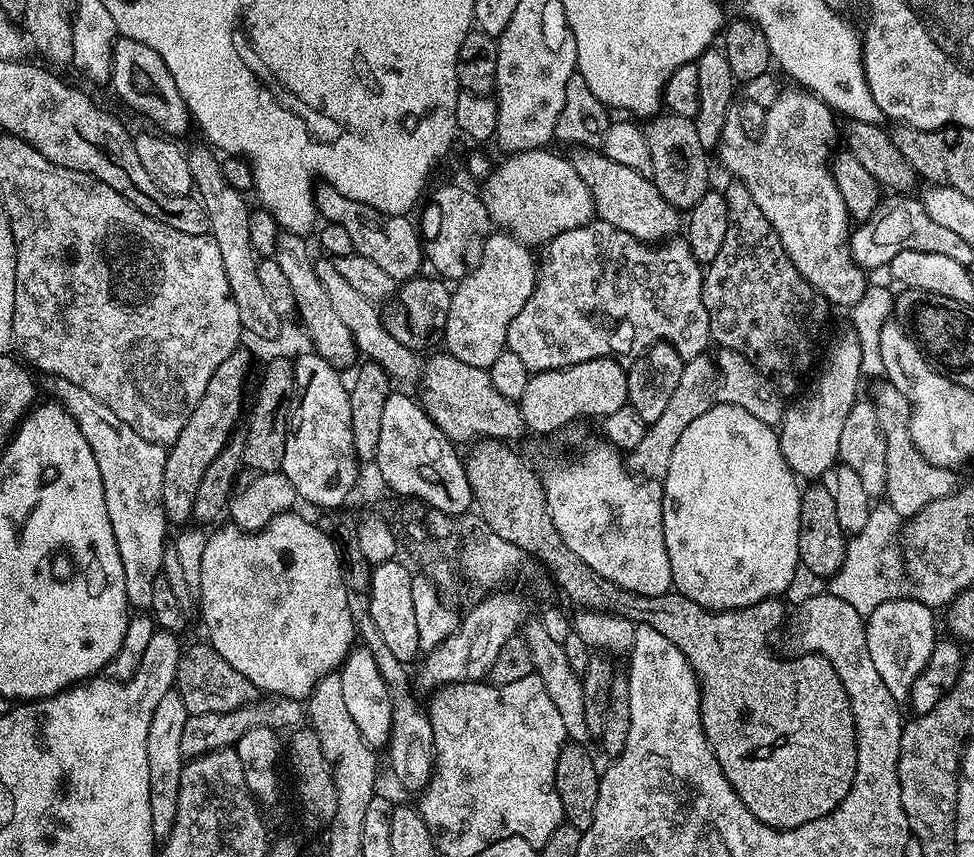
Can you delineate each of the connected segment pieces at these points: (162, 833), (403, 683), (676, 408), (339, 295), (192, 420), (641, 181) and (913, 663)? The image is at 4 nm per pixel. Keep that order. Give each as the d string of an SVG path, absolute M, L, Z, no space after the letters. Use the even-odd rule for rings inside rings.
M173 690L158 700L158 705L154 708L154 715L150 718L150 727L147 730L146 758L150 781L151 829L154 830L158 840L166 839L175 824L180 778L185 766L180 743L188 717L185 703L182 702L181 696Z
M364 614L358 620L358 632L363 643L372 651L374 658L378 662L378 668L386 686L390 690L392 699L392 737L388 739L386 755L388 764L392 767L392 772L396 775L396 780L408 792L419 794L430 782L432 769L434 767L434 734L432 724L428 721L427 711L422 710L422 704L412 697L413 689L410 687L410 672L406 669L405 661L394 658L390 654L386 642L382 642L382 634L378 634L378 626L374 624L371 616ZM408 684L409 688L408 689Z
M707 355L695 356L684 362L682 378L678 378L678 386L674 386L674 394L670 394L670 403L662 413L662 418L647 425L642 442L627 453L629 472L640 478L663 478L670 464L670 454L674 454L674 446L678 446L678 438L682 438L682 430L686 430L694 418L706 414L706 410L712 407L715 378L715 363Z
M323 259L315 261L316 273L322 286L326 286L326 292L330 294L330 302L334 306L334 310L338 310L338 318L342 318L342 322L346 322L346 326L350 326L357 349L363 355L365 352L368 355L365 357L369 361L383 366L393 381L405 380L406 383L412 384L416 380L417 383L422 376L422 360L418 353L413 348L407 348L397 336L390 334L390 330L386 330L384 325L381 309L373 301L362 298L362 294L358 294L358 290L354 290L349 285L346 278L342 278L342 274L338 274L336 265L331 259Z
M244 346L237 348L230 354L230 358L226 358L226 362L222 362L222 366L218 366L218 370L214 370L214 378L210 378L210 382L206 382L206 394L202 394L198 406L194 406L194 414L190 414L190 418L186 418L186 426L182 426L182 434L178 434L176 441L167 449L166 466L162 470L162 506L164 507L165 521L169 525L184 526L192 520L194 494L198 494L198 486L202 482L202 477L206 475L206 466L210 466L210 462L214 462L214 458L218 458L218 454L222 454L222 450L237 431L236 423L239 420L241 423L242 413L246 408L244 387L248 384L248 371L252 368L252 356L246 348Z
M581 147L573 152L576 153L571 153L570 159L574 170L578 170L578 178L586 182L586 190L590 190L590 198L596 207L595 215L603 223L645 242L664 242L675 237L679 228L681 231L681 213L658 194L658 186L649 177L611 161L600 150Z
M891 602L878 606L866 617L864 629L866 630L866 646L870 646L870 658L886 690L890 690L897 702L909 699L911 687L920 673L924 672L927 662L931 658L938 641L936 635L936 620L933 609L909 602Z

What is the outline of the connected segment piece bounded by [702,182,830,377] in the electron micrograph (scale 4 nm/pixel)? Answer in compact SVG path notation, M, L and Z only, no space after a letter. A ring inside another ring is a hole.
M732 182L729 188L723 189L723 194L728 211L726 238L722 241L722 250L718 250L718 254L706 265L702 286L702 302L710 318L712 340L718 342L720 348L732 348L742 354L759 372L773 377L800 372L812 360L812 347L828 316L829 305L793 266L774 226L758 210L746 186Z

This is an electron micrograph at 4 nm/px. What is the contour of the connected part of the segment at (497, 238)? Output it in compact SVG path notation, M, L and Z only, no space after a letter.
M492 230L483 240L480 259L452 293L443 347L470 366L489 368L494 366L494 358L506 351L510 322L514 322L518 310L526 306L526 298L534 290L538 260L532 257L533 249L529 245L515 240L509 232Z

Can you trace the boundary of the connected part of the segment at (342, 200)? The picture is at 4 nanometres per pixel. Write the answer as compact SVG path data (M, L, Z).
M319 183L313 189L313 196L319 217L327 223L344 225L360 256L377 263L398 282L411 280L421 273L425 261L424 246L415 223L411 223L407 215L386 215L376 207L347 198L333 184Z

